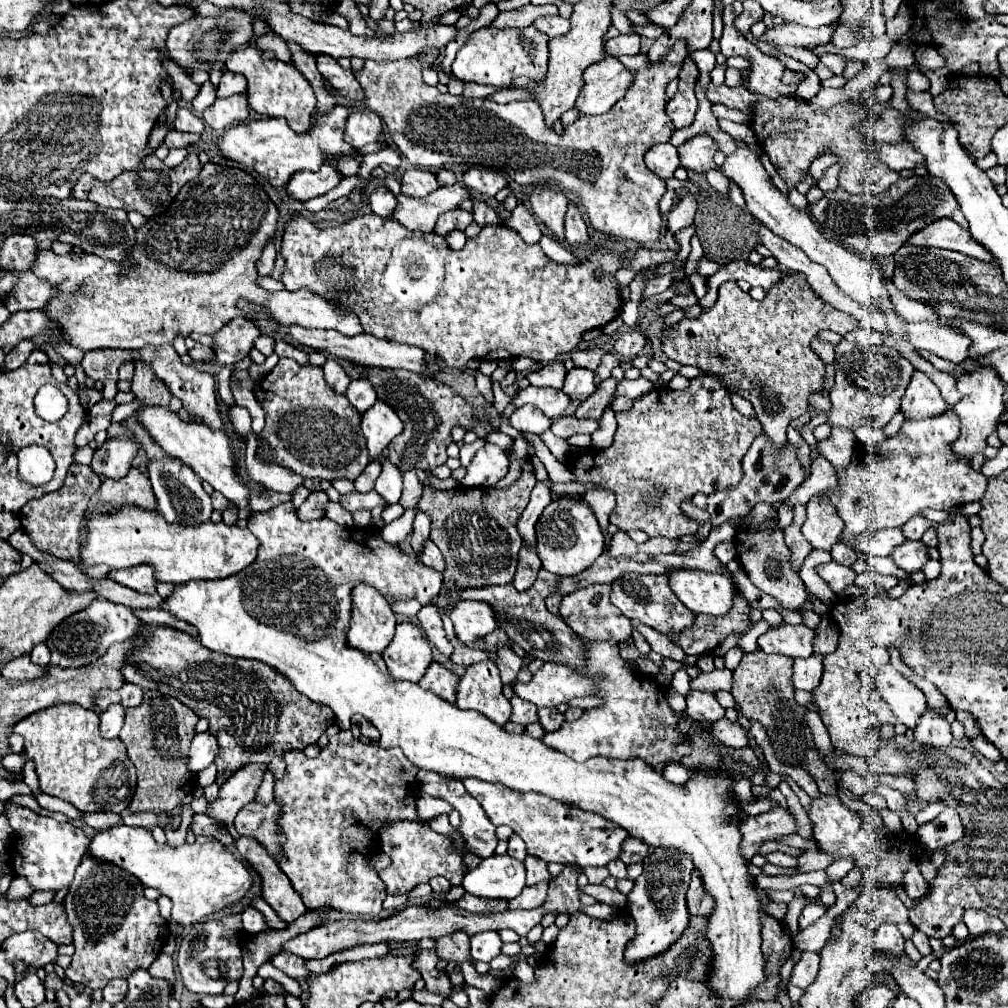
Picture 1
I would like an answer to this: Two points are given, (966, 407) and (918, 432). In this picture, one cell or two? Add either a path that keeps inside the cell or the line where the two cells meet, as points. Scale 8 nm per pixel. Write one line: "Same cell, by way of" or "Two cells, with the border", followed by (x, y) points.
Two cells, with the border (952, 408), (953, 414), (957, 415), (961, 425), (960, 436), (953, 440), (951, 446), (953, 454), (965, 458), (966, 461), (970, 461)

